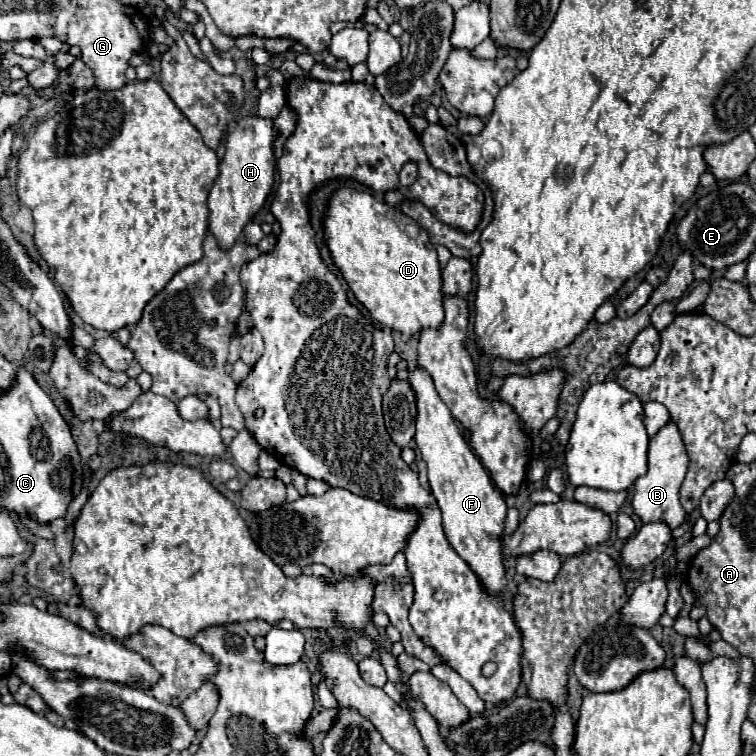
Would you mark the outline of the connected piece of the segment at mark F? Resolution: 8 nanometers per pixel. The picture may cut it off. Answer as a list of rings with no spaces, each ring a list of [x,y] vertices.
[[[416,367],[410,371],[408,381],[412,383],[418,397],[416,417],[416,443],[422,459],[428,465],[428,483],[432,495],[442,509],[444,533],[454,551],[470,565],[478,575],[480,583],[490,595],[502,597],[506,589],[506,569],[502,557],[502,535],[506,519],[506,503],[502,493],[492,485],[492,479],[468,441],[460,435],[450,409],[438,397],[430,375]]]

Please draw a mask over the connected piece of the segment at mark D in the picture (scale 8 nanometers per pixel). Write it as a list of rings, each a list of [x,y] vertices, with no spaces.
[[[342,187],[330,199],[328,217],[324,221],[324,227],[326,227],[328,249],[332,253],[334,263],[340,267],[356,299],[370,311],[370,315],[376,321],[408,337],[418,333],[420,329],[442,325],[444,293],[442,293],[442,275],[440,275],[436,247],[432,245],[428,233],[414,219],[404,215],[398,207],[390,207],[378,201],[368,191]]]

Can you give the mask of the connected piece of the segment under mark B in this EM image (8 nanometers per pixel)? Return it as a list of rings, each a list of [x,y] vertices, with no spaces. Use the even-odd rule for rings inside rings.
[[[668,421],[652,439],[650,439],[650,451],[648,451],[648,471],[646,475],[638,477],[634,483],[634,497],[632,507],[634,513],[640,515],[644,523],[654,523],[656,519],[668,523],[672,529],[676,529],[684,517],[686,511],[680,505],[678,489],[684,481],[684,475],[688,471],[688,453],[682,441],[682,435],[678,431],[678,425],[674,421]]]

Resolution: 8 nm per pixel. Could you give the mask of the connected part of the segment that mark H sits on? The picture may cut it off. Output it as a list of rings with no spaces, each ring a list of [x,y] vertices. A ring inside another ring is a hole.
[[[244,117],[226,137],[226,155],[220,161],[220,175],[208,193],[208,229],[220,249],[230,249],[240,239],[244,225],[262,209],[272,191],[276,167],[272,155],[274,135],[272,119]]]

